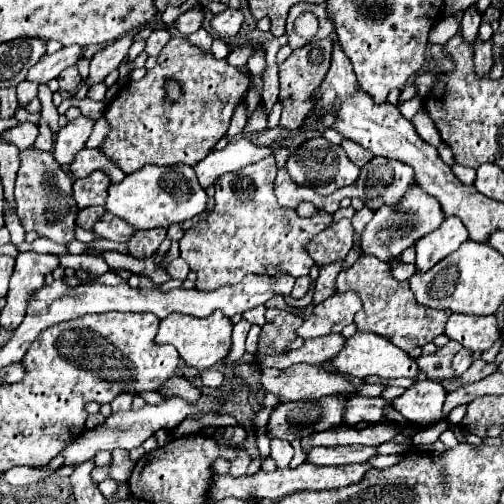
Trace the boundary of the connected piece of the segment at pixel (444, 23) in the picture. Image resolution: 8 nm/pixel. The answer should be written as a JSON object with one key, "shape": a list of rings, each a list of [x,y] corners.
{"shape":[[[444,17],[444,19],[440,19],[432,27],[432,31],[430,31],[430,43],[432,45],[434,43],[442,43],[444,45],[450,37],[454,37],[458,33],[458,29],[460,29],[460,25],[458,25],[458,21],[454,17]]]}

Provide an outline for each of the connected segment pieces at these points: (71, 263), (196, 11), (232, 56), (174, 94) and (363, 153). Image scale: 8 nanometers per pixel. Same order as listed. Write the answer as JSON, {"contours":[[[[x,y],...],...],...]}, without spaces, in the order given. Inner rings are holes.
{"contours":[[[[88,254],[61,255],[60,266],[64,269],[69,267],[74,270],[85,270],[91,277],[99,277],[110,271],[110,267],[102,257]]],[[[194,7],[194,9],[186,11],[186,13],[182,13],[182,15],[174,21],[174,27],[176,27],[182,35],[190,35],[190,33],[194,33],[194,31],[200,29],[202,21],[204,21],[204,11],[202,11],[202,7]]],[[[246,45],[231,51],[227,59],[232,66],[240,69],[240,71],[248,71],[247,61],[253,53],[254,48]]],[[[166,79],[166,99],[174,103],[180,97],[182,97],[182,87],[174,79]]],[[[348,139],[342,141],[342,149],[346,151],[346,155],[350,157],[350,161],[352,161],[356,167],[364,167],[364,165],[374,157],[374,155],[370,155],[370,151],[366,151],[364,147],[358,147],[358,143],[348,141]]]]}

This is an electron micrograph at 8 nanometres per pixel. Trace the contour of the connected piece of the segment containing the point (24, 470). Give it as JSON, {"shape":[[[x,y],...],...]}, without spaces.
{"shape":[[[12,467],[8,471],[2,473],[2,477],[10,483],[10,485],[28,485],[28,483],[34,483],[46,475],[50,475],[52,471],[38,471],[38,469],[32,469],[32,467]]]}

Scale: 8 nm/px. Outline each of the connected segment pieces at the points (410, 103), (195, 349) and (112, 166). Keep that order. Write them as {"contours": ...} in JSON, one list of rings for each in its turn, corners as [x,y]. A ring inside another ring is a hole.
{"contours":[[[[418,96],[402,103],[399,107],[400,112],[406,119],[412,119],[416,113],[422,108],[422,99]]],[[[214,311],[214,315],[208,315],[202,319],[192,317],[192,315],[174,313],[160,321],[156,343],[174,345],[186,365],[206,369],[206,367],[222,361],[228,355],[228,351],[232,347],[232,327],[234,327],[232,321],[226,315],[222,315],[222,311]]],[[[84,147],[82,151],[78,151],[74,163],[70,165],[70,173],[78,179],[78,177],[86,177],[92,171],[104,171],[106,175],[110,175],[112,183],[118,183],[124,179],[124,173],[120,171],[120,167],[114,161],[106,159],[100,149]]]]}

